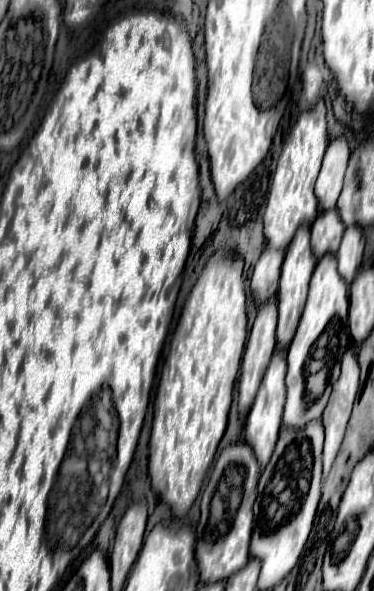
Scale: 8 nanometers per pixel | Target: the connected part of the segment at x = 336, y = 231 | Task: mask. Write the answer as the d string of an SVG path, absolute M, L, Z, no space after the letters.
M321 210L311 224L311 246L317 258L323 254L335 254L343 236L343 222L335 210Z

